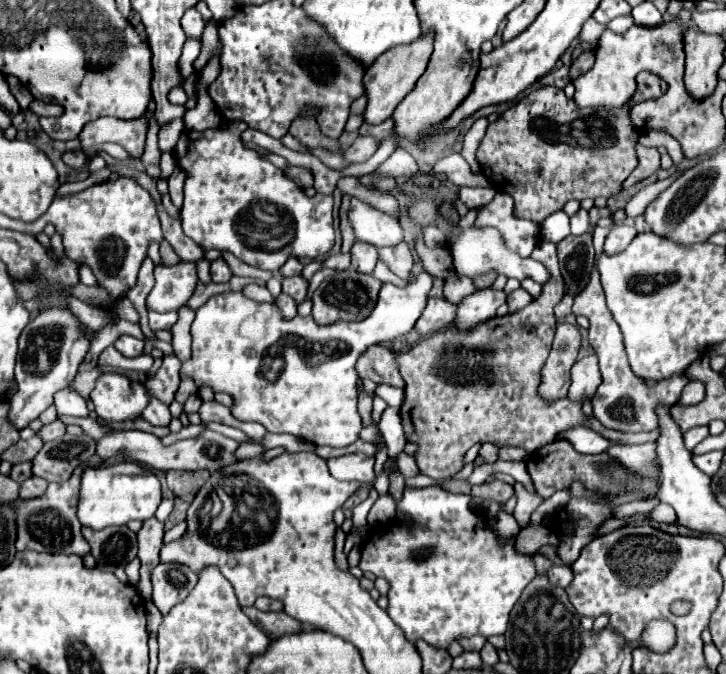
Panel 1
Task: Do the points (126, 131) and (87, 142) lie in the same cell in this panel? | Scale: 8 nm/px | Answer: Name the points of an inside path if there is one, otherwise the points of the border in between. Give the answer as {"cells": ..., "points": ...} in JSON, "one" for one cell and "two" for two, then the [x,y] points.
{"cells":"one","points":[[106,131]]}

